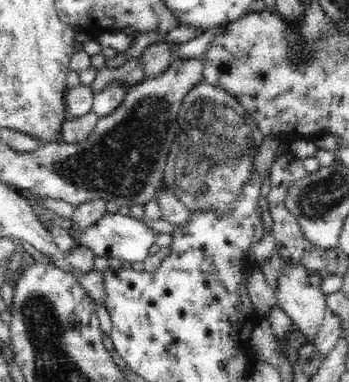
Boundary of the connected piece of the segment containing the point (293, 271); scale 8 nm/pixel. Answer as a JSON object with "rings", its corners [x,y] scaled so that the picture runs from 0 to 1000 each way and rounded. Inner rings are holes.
{"rings":[[[817,686],[794,720],[794,754],[785,757],[794,798],[840,840],[848,859],[862,866],[880,898],[903,893],[908,872],[920,866],[931,838],[937,796],[934,772],[920,764],[914,749],[897,749],[885,738],[888,715],[880,712],[874,694],[845,686]]]}

